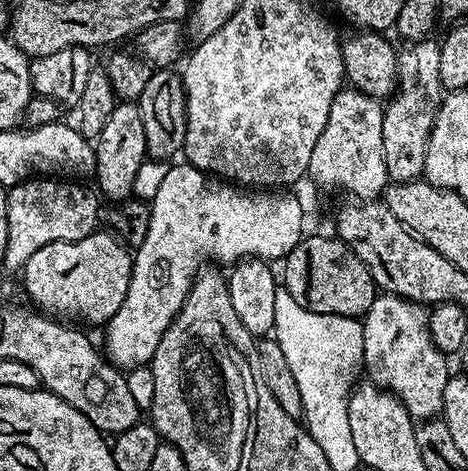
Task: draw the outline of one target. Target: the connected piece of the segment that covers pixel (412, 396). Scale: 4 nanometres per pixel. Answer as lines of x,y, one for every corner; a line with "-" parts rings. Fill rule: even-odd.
380,292
375,298
373,307
369,307
369,311
361,318
363,322
362,368
365,373
367,369
368,375
371,376
368,378
374,384
392,393
407,408
412,419
431,419
442,410
443,396
449,376
448,354
442,353
433,343
427,326
428,316
428,310
424,306
414,301
407,301
403,297
398,297
397,294

